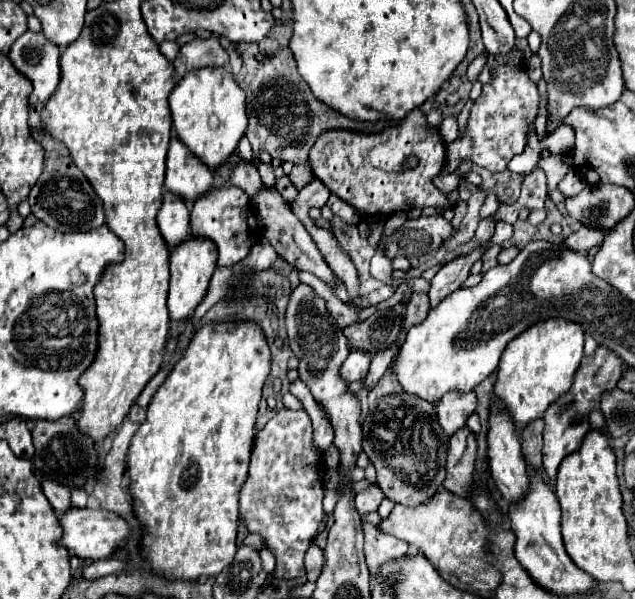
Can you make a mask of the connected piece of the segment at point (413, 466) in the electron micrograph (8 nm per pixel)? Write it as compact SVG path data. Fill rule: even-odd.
M391 369L369 391L369 413L363 421L363 451L375 465L377 483L385 497L401 505L419 505L435 495L445 479L447 439L437 423L435 407L403 393Z

